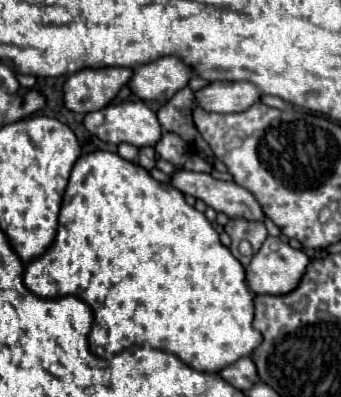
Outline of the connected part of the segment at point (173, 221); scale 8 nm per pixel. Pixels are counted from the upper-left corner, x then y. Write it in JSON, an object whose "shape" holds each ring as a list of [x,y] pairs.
{"shape":[[[92,152],[92,154],[82,154],[78,162],[72,168],[70,184],[64,194],[64,202],[61,204],[58,218],[58,232],[54,244],[36,260],[26,264],[24,270],[24,284],[28,286],[30,292],[34,292],[40,298],[60,298],[60,296],[76,296],[78,300],[86,302],[90,308],[94,308],[94,328],[90,330],[88,342],[90,350],[100,356],[100,358],[110,358],[110,354],[118,354],[124,348],[130,346],[150,346],[158,348],[164,352],[170,352],[178,356],[182,362],[192,366],[194,370],[200,372],[220,372],[222,368],[234,364],[242,356],[250,356],[260,344],[262,344],[262,334],[252,326],[254,320],[254,294],[248,290],[246,284],[246,270],[244,266],[232,256],[230,248],[222,246],[218,232],[212,228],[208,218],[198,212],[194,206],[186,204],[184,194],[178,192],[176,188],[162,184],[154,180],[142,166],[124,160],[118,154],[112,152]]]}

